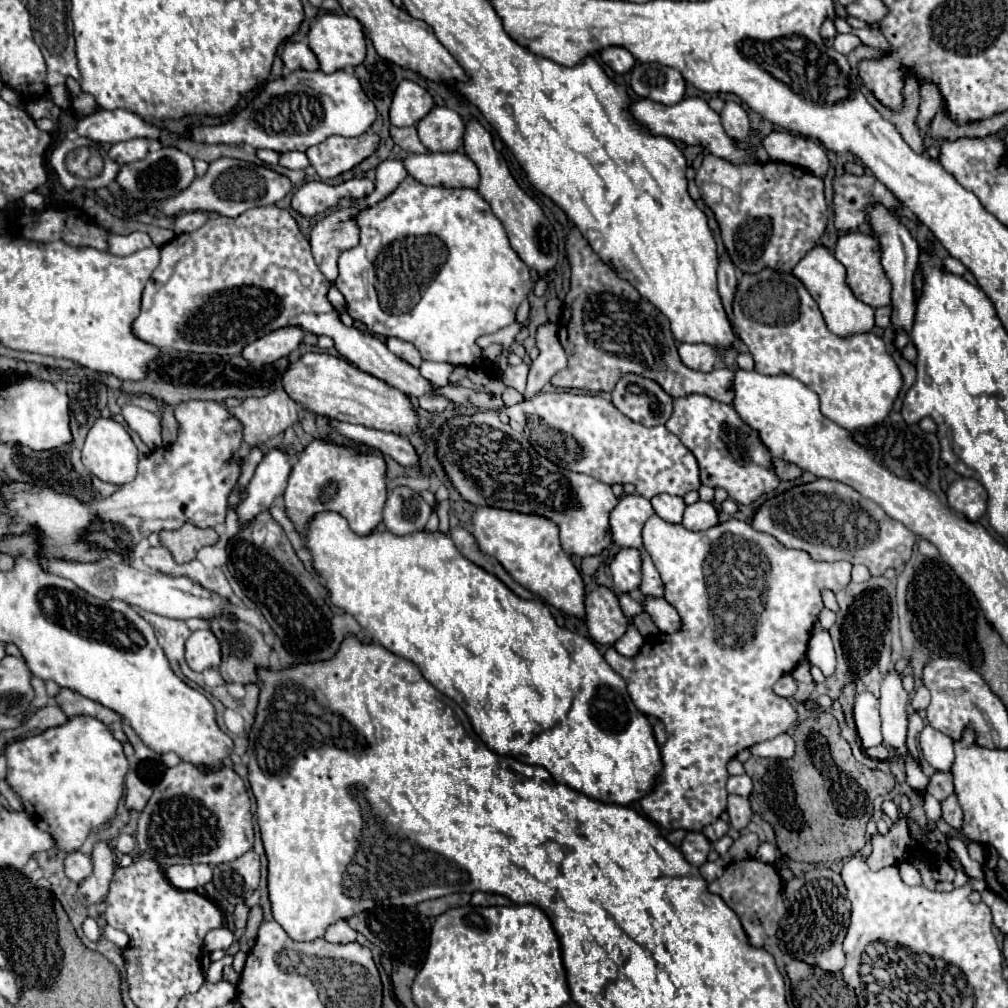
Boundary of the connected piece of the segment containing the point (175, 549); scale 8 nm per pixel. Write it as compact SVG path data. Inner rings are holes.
M184 524L178 530L162 530L160 542L170 550L176 562L190 562L196 558L198 550L218 542L218 534L212 528L196 528Z

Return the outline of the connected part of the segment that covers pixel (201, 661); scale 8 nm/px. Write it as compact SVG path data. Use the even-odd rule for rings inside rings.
M212 630L192 632L186 640L186 662L196 672L220 666L220 644Z

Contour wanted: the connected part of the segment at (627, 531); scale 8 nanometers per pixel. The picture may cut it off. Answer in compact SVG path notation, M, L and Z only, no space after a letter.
M626 494L610 512L612 542L620 548L642 548L642 526L654 514L650 500L638 494Z

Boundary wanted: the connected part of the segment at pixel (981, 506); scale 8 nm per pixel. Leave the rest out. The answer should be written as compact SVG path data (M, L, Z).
M962 478L962 480L956 480L948 488L948 504L956 512L964 514L968 520L976 522L986 512L988 492L984 490L984 486L980 482Z

